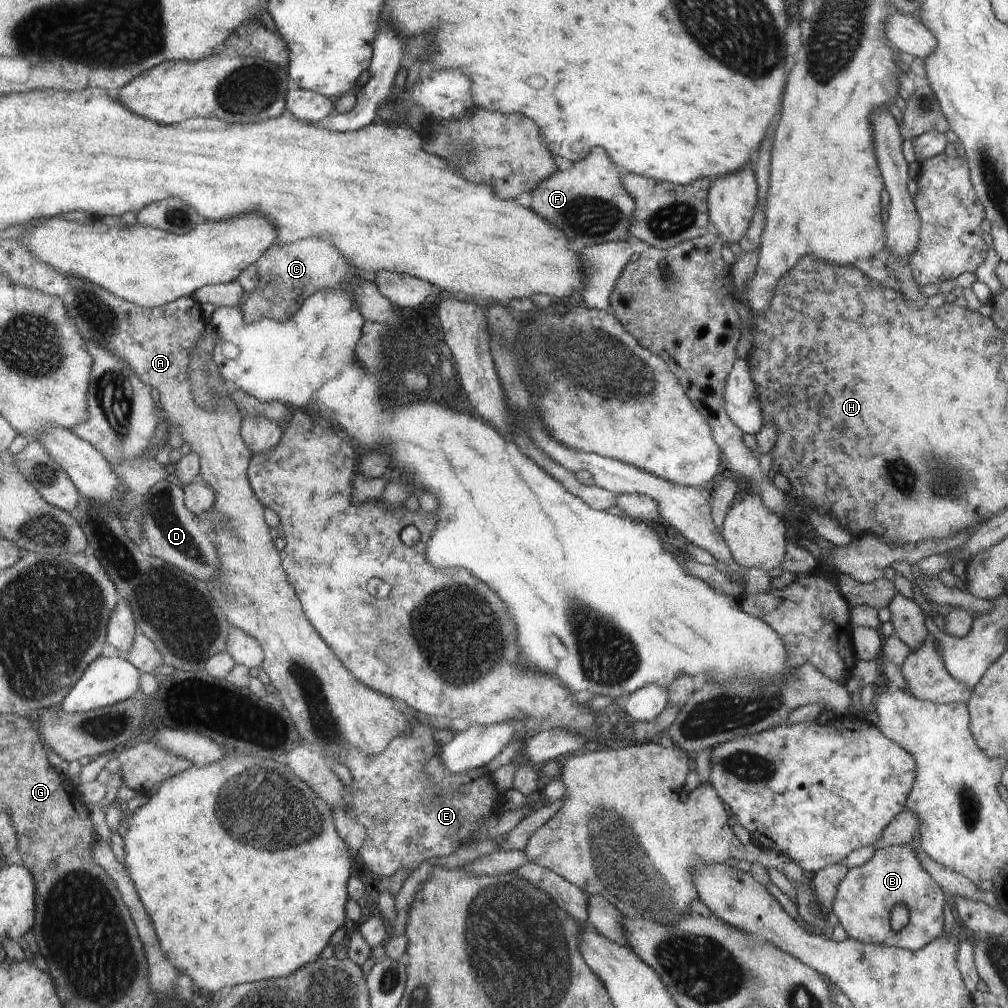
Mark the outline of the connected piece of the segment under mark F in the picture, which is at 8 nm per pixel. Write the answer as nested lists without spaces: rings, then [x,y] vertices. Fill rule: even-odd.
[[[594,148],[586,157],[573,162],[572,168],[558,169],[534,186],[530,208],[552,222],[552,226],[558,226],[570,242],[595,245],[606,241],[628,241],[628,227],[636,203],[624,188],[622,172],[604,149]]]

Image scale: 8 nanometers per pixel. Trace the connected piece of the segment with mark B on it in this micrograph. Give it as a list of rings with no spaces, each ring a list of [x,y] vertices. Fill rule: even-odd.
[[[898,845],[875,849],[868,862],[848,869],[838,885],[832,912],[839,918],[848,938],[867,945],[888,945],[900,947],[910,952],[919,951],[944,933],[944,903],[946,895],[941,886],[923,869],[911,846]],[[896,905],[904,905],[909,912],[909,921],[902,930],[893,931],[890,924],[891,910]]]

